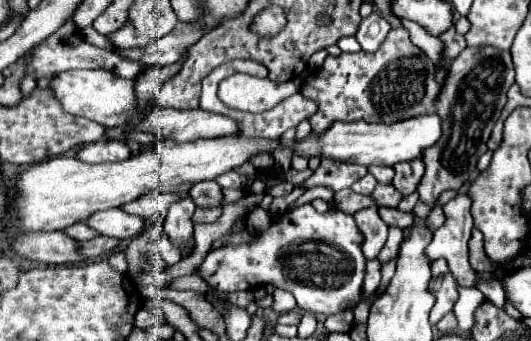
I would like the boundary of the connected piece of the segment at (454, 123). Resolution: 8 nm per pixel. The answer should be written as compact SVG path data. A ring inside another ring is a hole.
M466 48L448 70L446 82L434 102L436 114L442 120L440 140L426 148L422 160L426 164L426 172L418 184L420 200L426 204L436 202L440 192L448 188L462 188L472 172L476 170L478 158L486 152L486 142L490 132L506 104L506 92L514 84L514 68L510 52L500 52L498 48L484 48L484 52L476 52ZM456 154L472 154L456 156Z

